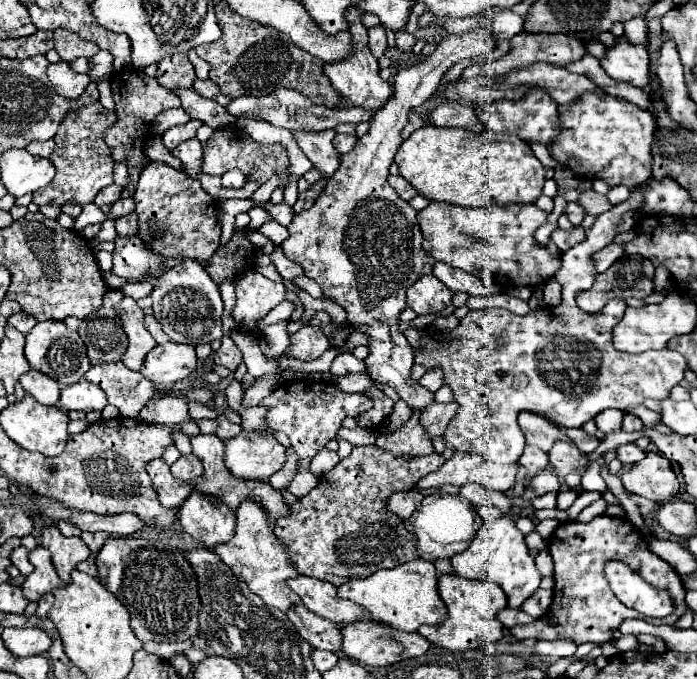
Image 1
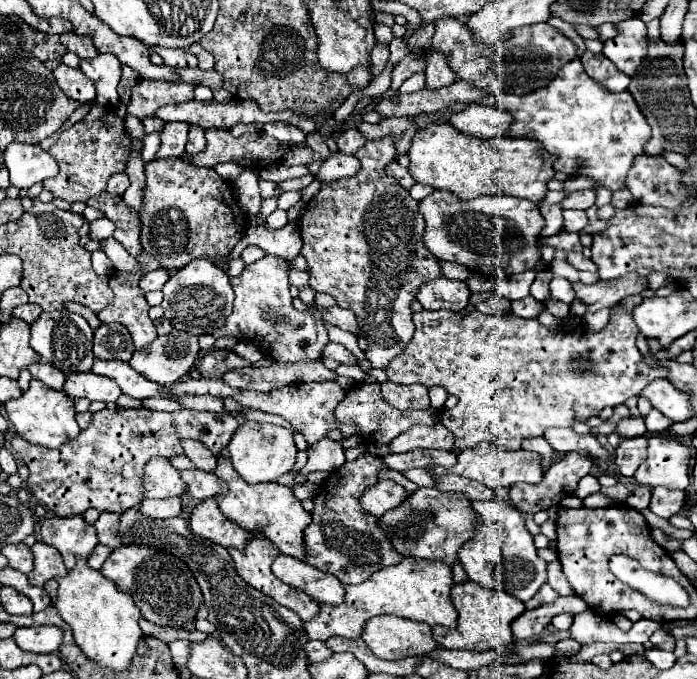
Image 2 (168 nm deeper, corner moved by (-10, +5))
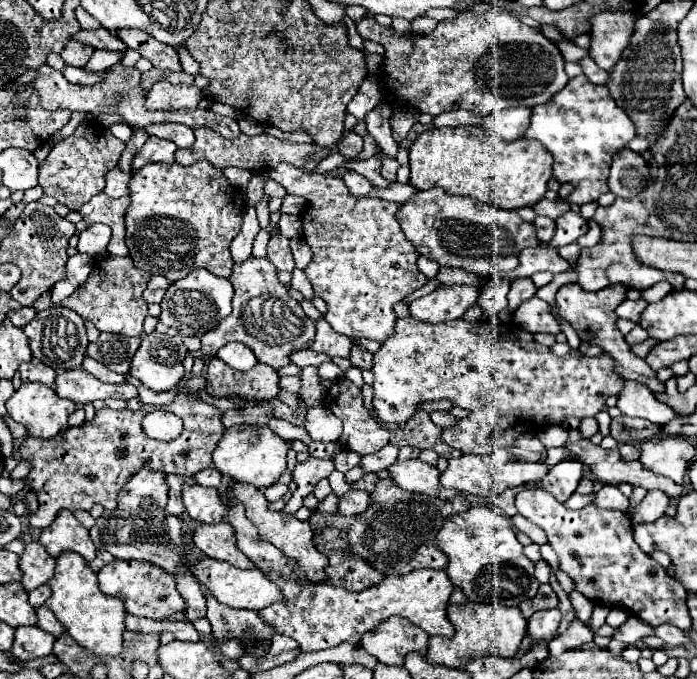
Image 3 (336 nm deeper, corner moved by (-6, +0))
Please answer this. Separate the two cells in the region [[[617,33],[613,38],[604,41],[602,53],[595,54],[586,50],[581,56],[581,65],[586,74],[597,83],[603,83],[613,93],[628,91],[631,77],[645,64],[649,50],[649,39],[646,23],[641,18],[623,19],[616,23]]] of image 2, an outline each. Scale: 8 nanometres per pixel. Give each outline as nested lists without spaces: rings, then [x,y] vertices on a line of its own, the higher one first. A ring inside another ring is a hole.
[[[633,17],[616,23],[616,29],[616,35],[604,41],[602,53],[620,73],[636,76],[649,50],[646,23]]]
[[[586,50],[580,59],[583,69],[592,80],[603,83],[613,93],[628,91],[631,77],[620,73],[620,70],[616,69],[603,53],[595,54]]]

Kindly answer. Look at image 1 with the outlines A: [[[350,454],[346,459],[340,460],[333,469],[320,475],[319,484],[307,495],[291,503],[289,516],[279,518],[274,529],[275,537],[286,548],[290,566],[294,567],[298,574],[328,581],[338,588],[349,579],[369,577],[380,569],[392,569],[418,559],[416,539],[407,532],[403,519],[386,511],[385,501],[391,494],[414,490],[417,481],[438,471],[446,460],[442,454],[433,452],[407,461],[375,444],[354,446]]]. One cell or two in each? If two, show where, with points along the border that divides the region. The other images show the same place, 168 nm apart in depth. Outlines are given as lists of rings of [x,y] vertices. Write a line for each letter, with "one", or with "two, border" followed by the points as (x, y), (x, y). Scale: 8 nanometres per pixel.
A: one

